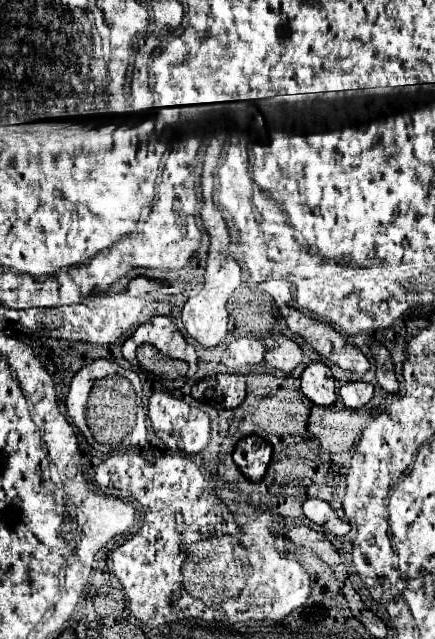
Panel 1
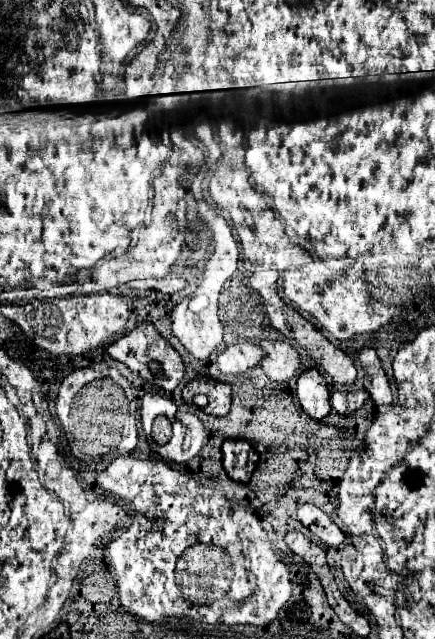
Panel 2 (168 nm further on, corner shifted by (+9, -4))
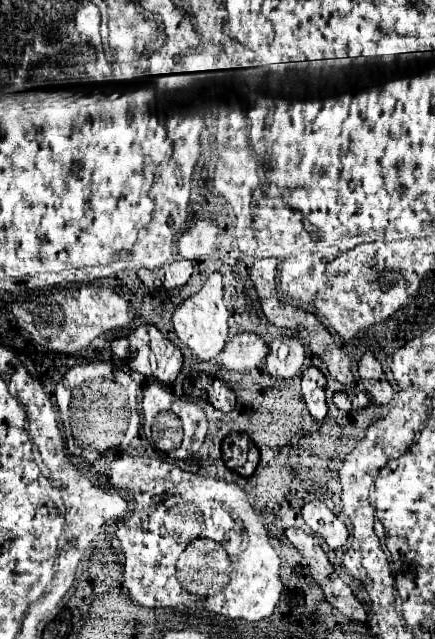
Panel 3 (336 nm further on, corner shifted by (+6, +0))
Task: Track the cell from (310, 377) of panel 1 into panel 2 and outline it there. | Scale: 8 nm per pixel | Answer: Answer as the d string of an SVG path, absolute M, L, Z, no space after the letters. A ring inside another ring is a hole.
M316 368L304 370L298 376L298 386L296 386L298 400L304 408L306 414L310 414L316 420L322 420L324 416L330 414L330 390L326 380Z

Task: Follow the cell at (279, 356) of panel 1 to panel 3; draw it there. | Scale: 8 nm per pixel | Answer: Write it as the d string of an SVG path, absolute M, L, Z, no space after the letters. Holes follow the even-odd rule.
M275 338L269 344L269 354L265 358L265 366L273 378L289 380L301 370L303 360L305 360L305 348L299 340Z

